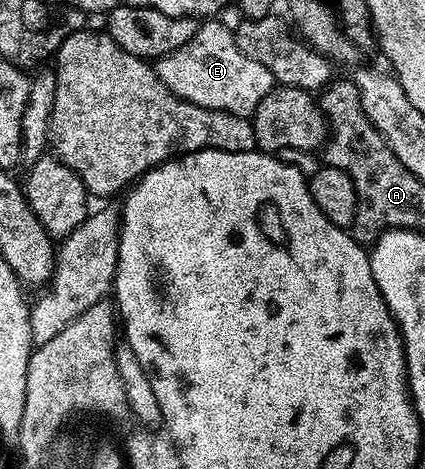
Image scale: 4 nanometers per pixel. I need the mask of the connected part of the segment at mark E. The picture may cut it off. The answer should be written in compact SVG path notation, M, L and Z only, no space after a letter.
M206 20L199 25L196 36L188 40L186 44L180 44L174 52L168 52L164 57L157 59L153 63L154 71L160 76L163 84L176 96L188 100L192 105L209 110L227 110L241 118L250 118L254 110L268 96L268 92L274 89L276 83L272 72L264 68L264 64L259 64L257 60L252 60L252 56L244 56L234 39L234 30L226 27L218 20Z

